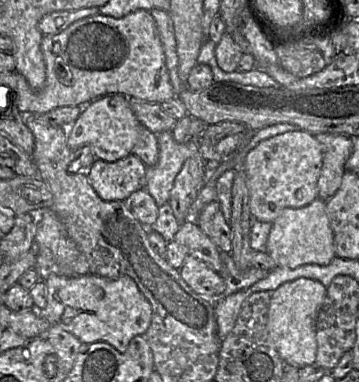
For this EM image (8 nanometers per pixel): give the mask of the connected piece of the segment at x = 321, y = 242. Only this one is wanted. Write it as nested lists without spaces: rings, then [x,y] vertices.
[[[317,198],[301,208],[285,208],[272,222],[266,252],[279,267],[293,269],[306,264],[328,265],[336,253],[325,202]]]

